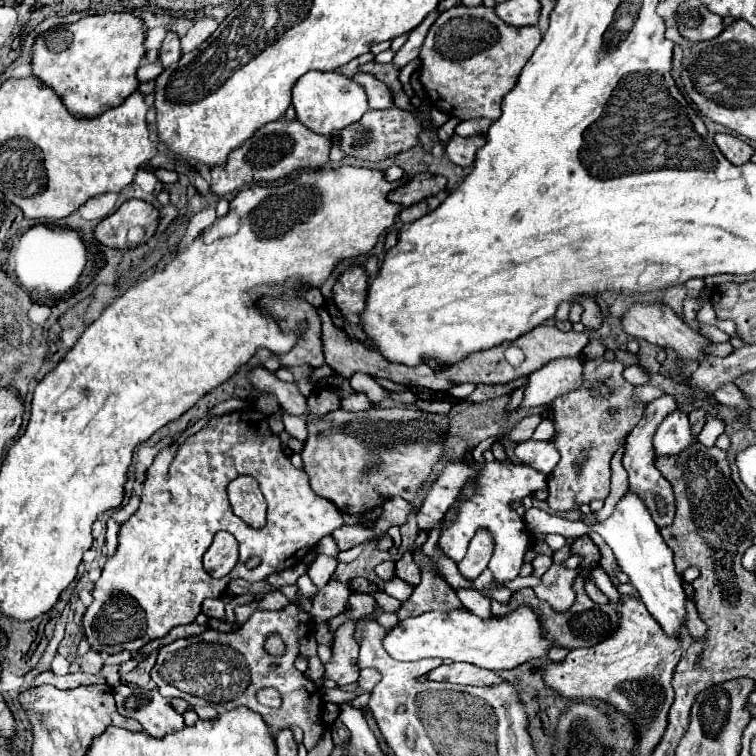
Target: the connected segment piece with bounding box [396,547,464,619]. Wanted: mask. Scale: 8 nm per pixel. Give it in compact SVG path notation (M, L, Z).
M420 547L414 549L414 561L420 567L422 581L418 587L414 587L414 593L410 599L402 601L400 609L396 611L398 619L414 617L424 611L430 611L432 607L442 607L442 611L452 609L464 609L462 601L458 599L456 591L450 587L450 583L432 567L432 559L422 553Z

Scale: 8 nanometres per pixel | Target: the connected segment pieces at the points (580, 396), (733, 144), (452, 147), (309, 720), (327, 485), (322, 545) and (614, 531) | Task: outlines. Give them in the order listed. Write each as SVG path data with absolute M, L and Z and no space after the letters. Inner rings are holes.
M588 359L584 363L586 377L602 377L608 385L612 385L612 395L608 399L594 399L588 389L582 387L552 401L552 421L556 427L554 445L562 457L556 469L548 475L548 505L556 511L578 509L582 503L590 503L592 499L606 499L610 493L610 461L630 431L638 425L640 417L644 417L644 409L648 405L638 405L634 397L636 387L622 377L622 371L624 365L618 359Z
M716 133L714 135L714 141L720 147L720 151L724 153L724 157L732 165L742 165L742 163L750 161L750 157L754 153L754 149L746 141L738 139L738 137L730 135L730 133Z
M452 135L450 143L446 145L446 157L460 167L472 167L476 151L484 145L484 137L482 135L474 135L474 137L458 137Z
M290 603L280 611L254 611L252 617L240 625L236 631L208 635L208 641L200 641L200 635L178 639L158 651L158 661L152 669L152 681L158 685L160 693L166 699L180 697L192 707L212 705L218 713L226 713L244 705L262 715L274 737L280 729L298 725L304 731L306 749L314 749L324 735L322 723L322 697L314 681L294 667L296 657L300 655L300 641L312 633L310 613L302 611L298 605ZM268 633L280 633L286 643L284 657L262 657L264 639ZM276 665L276 667L272 667ZM264 687L278 689L282 697L282 707L272 709L258 703L256 693Z
M372 407L360 413L330 411L314 417L308 423L308 439L302 449L310 489L348 515L366 515L392 497L414 501L432 477L434 465L446 459L448 423L446 415L406 407Z
M328 535L326 537L323 537L319 543L318 546L316 546L316 550L318 554L326 555L331 558L337 559L339 551L338 547L332 537L332 535Z
M634 493L624 495L618 501L614 513L606 521L596 525L594 531L600 533L604 541L610 545L620 569L630 577L630 583L640 593L642 603L646 605L650 615L662 625L664 633L668 633L668 637L674 637L674 639L688 639L686 627L684 627L686 591L682 585L682 577L676 573L672 551L662 541L662 535L654 525L644 503Z

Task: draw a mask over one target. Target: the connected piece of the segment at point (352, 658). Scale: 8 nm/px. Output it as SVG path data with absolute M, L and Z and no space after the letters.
M346 621L336 629L332 661L326 665L326 679L336 681L336 685L356 683L360 677L360 669L356 669L356 653L358 645L352 639L354 621Z

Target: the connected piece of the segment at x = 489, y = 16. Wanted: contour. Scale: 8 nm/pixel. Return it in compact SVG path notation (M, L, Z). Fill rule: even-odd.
M458 5L454 9L448 9L440 13L440 17L434 21L434 25L428 31L428 37L424 39L420 59L422 59L422 71L420 81L424 85L424 93L432 107L438 111L456 117L456 119L474 119L474 117L488 117L496 121L500 117L500 105L504 95L516 85L516 79L526 65L526 61L532 57L534 49L540 45L542 33L538 27L510 27L504 21L500 21L494 13L494 9L488 9L484 5L480 7L466 7Z

